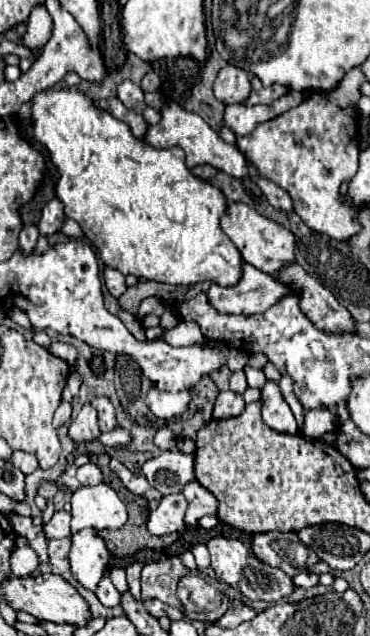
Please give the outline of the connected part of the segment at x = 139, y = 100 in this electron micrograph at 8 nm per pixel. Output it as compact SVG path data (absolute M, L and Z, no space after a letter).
M122 81L118 85L118 99L124 103L124 107L128 107L128 109L132 109L136 113L140 113L146 107L144 91L132 81Z

